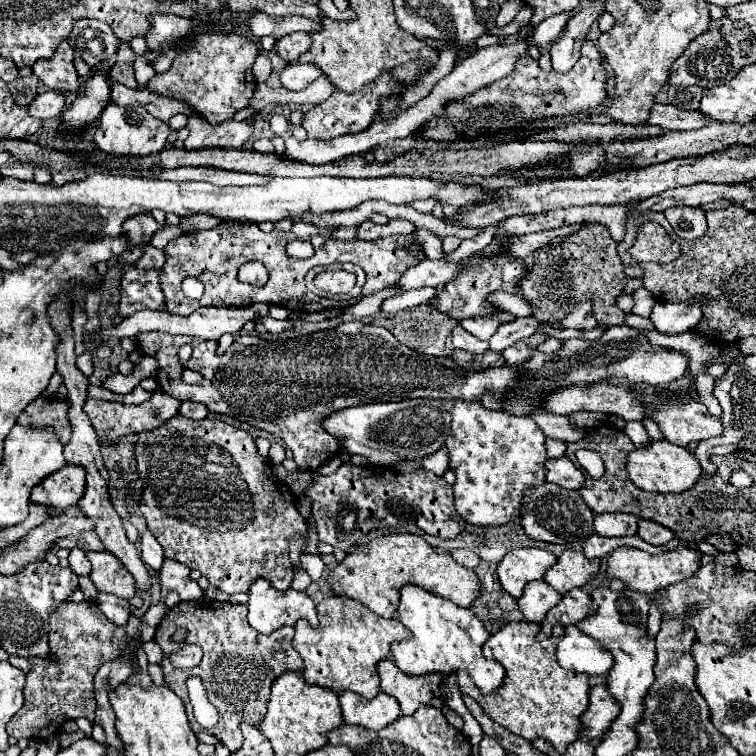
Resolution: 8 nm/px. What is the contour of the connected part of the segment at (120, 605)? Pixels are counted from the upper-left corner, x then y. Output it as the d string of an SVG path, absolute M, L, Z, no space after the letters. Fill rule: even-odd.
M99 594L97 596L97 606L99 610L107 616L107 620L111 620L115 626L125 626L129 620L129 602L115 598L113 594Z

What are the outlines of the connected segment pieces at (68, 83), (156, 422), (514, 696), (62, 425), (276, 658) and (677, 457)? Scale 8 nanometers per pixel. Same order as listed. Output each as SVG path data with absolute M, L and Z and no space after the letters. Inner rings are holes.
M61 42L51 60L39 60L33 66L33 74L39 82L55 92L77 92L79 76L73 66L73 48L67 42Z
M155 392L151 396L151 400L143 402L143 404L137 404L137 406L129 406L129 404L121 404L121 402L107 402L107 400L95 400L95 398L87 398L83 408L85 408L85 414L89 416L91 420L91 426L95 428L97 432L97 440L101 444L109 444L109 446L115 446L119 444L119 440L123 436L129 436L129 434L139 434L139 432L147 432L147 430L153 430L153 428L159 428L165 420L173 418L177 408L179 408L179 400L173 398L173 396L165 396L165 392Z
M509 622L501 630L497 630L483 646L485 656L497 660L505 666L505 682L499 690L485 694L481 692L473 680L465 672L457 672L459 690L483 708L483 712L509 732L533 742L537 738L549 740L557 752L565 752L565 748L581 736L579 716L587 710L589 704L589 676L581 672L563 670L557 664L555 652L557 644L565 632L563 626L555 626L553 634L543 642L537 642L535 636L541 630L539 624L533 622Z
M39 396L33 404L25 408L17 424L33 426L33 428L53 428L57 440L61 440L61 444L65 446L71 436L67 412L69 412L69 400L61 400L55 396L47 396L47 398Z
M191 600L191 602L179 602L173 606L167 616L161 620L155 632L155 642L163 648L163 676L169 688L187 688L185 680L189 676L199 676L205 684L207 698L209 702L217 708L219 712L219 722L209 728L209 734L217 736L231 752L239 750L243 744L241 736L241 722L253 722L257 720L251 714L251 704L267 704L269 702L269 692L271 684L275 678L279 678L283 672L301 672L303 670L303 660L301 656L293 650L291 646L293 638L293 626L279 628L277 632L263 636L249 628L247 624L247 606L245 604L231 604L231 602L217 602L217 600ZM183 628L187 630L185 642L195 642L203 648L203 664L199 664L193 670L177 670L173 668L169 654L171 654L171 640L173 634ZM239 704L241 710L237 710Z
M667 440L651 442L649 448L643 450L633 450L627 458L627 474L635 482L637 488L647 490L647 492L661 492L661 494L677 494L693 488L693 484L701 476L701 466L695 460L695 456L681 446L675 446Z

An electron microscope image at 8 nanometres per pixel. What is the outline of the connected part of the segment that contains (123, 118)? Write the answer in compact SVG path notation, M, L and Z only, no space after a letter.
M111 102L109 108L105 108L105 112L99 118L99 126L93 136L93 142L101 152L111 154L111 156L149 156L149 154L157 154L165 148L169 132L171 132L169 124L151 116L145 108L117 106Z

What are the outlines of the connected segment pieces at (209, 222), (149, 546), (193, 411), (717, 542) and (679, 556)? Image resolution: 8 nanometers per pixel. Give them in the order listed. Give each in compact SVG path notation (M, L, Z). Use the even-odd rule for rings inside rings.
M193 214L193 216L187 216L187 218L181 218L181 228L185 234L193 234L193 232L199 232L199 230L208 230L218 226L222 220L213 216L207 216L207 214Z
M145 532L143 534L143 542L141 542L141 560L155 572L161 570L163 566L163 548L159 546L159 542L151 536L151 532Z
M183 402L179 408L179 414L185 418L191 418L191 420L201 420L209 414L209 410L199 402Z
M713 534L707 538L709 544L713 544L719 552L733 552L735 550L735 542L731 538L731 534Z
M617 548L611 556L609 556L609 568L607 568L607 576L609 578L619 578L623 580L631 590L641 590L641 592L647 592L647 594L653 594L669 584L675 584L683 578L689 578L693 576L699 566L701 566L701 552L699 550L693 550L693 548L675 548L671 552L665 552L665 554L659 554L659 556L653 556L653 554L647 554L643 550L637 550L637 548Z

